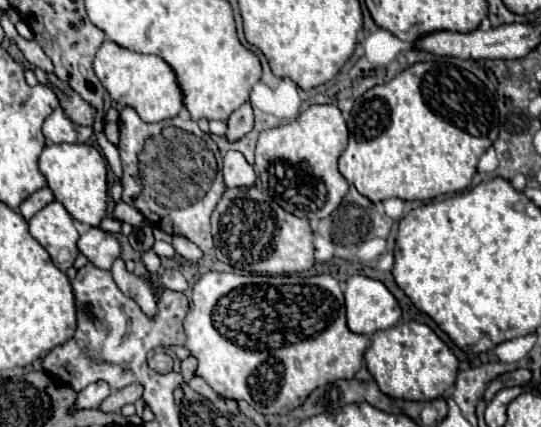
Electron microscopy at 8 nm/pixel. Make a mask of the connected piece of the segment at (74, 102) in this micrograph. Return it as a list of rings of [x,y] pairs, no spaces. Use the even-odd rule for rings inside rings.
[[[33,68],[37,80],[45,86],[49,86],[55,94],[59,94],[59,102],[61,102],[61,108],[65,110],[65,116],[71,120],[71,122],[77,122],[79,126],[91,126],[93,124],[93,116],[95,116],[95,110],[77,94],[73,92],[65,82],[61,82],[55,74],[47,74],[39,68]]]

